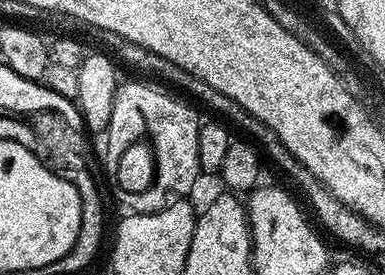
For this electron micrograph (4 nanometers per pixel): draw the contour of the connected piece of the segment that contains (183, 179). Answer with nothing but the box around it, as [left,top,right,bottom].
[106,80,200,213]

